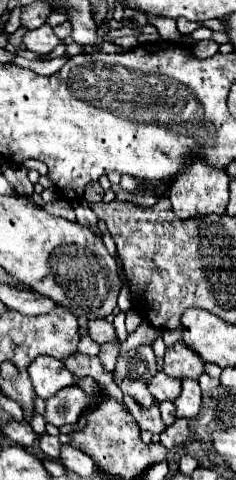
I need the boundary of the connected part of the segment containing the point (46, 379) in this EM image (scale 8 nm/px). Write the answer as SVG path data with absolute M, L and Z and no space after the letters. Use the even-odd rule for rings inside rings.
M40 355L36 357L30 367L28 367L34 391L42 399L50 399L56 395L60 389L78 385L84 389L90 397L100 393L100 385L92 377L78 377L72 371L66 369L66 365L60 359L52 359L50 355Z

